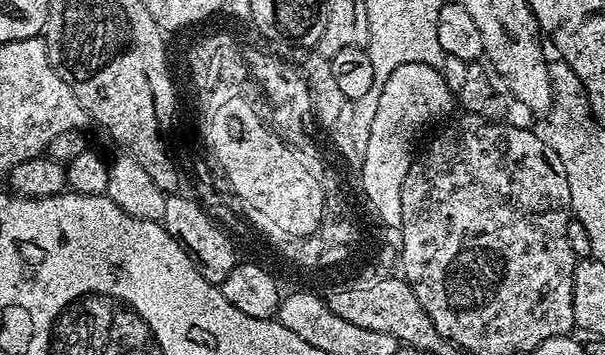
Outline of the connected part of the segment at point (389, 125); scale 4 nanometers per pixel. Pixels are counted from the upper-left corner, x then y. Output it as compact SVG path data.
M424 63L401 65L379 87L377 113L373 116L373 130L369 145L361 157L363 163L362 194L372 202L378 222L387 227L402 228L401 185L409 173L415 151L415 138L434 119L447 115L453 107L453 87L443 80L444 72Z

